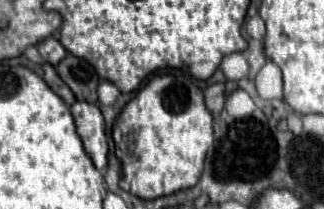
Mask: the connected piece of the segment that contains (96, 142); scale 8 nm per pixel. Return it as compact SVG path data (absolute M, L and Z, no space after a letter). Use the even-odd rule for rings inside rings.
M75 103L71 105L71 113L75 117L77 133L83 141L83 147L87 155L93 159L97 169L107 167L107 155L109 155L109 137L105 119L97 105L91 103Z

